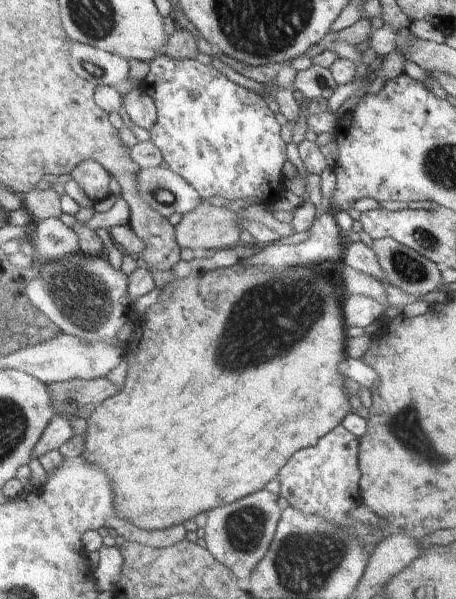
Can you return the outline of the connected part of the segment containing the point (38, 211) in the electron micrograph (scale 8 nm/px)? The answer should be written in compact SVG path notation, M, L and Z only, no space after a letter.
M52 187L44 191L36 189L19 197L24 209L33 220L59 218L62 215L61 196Z

